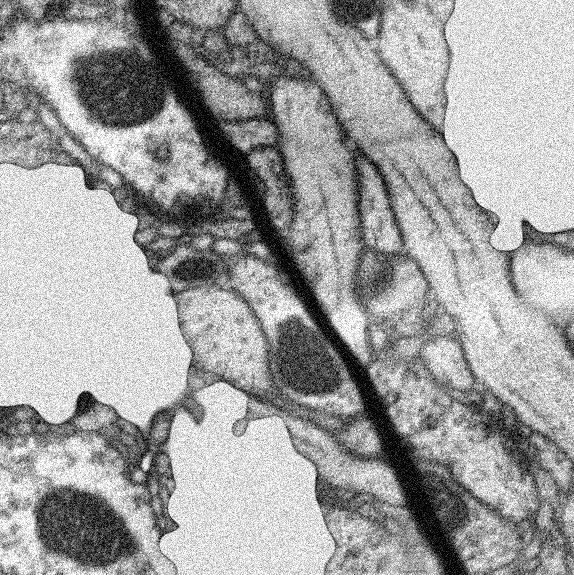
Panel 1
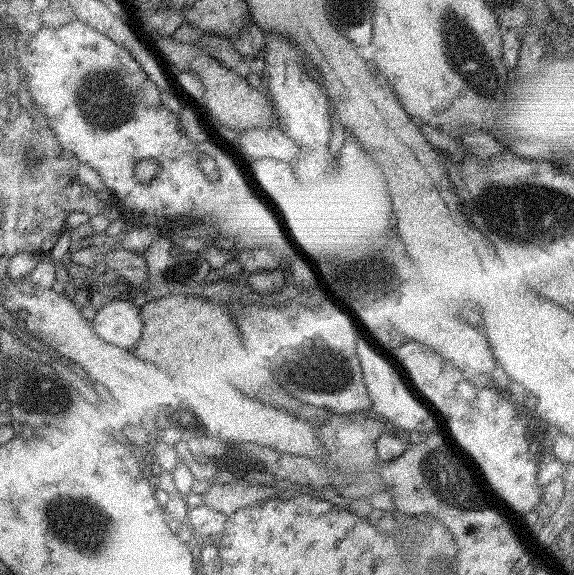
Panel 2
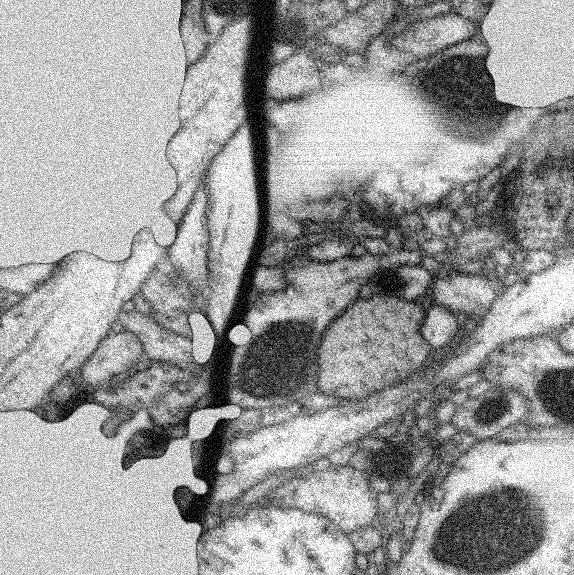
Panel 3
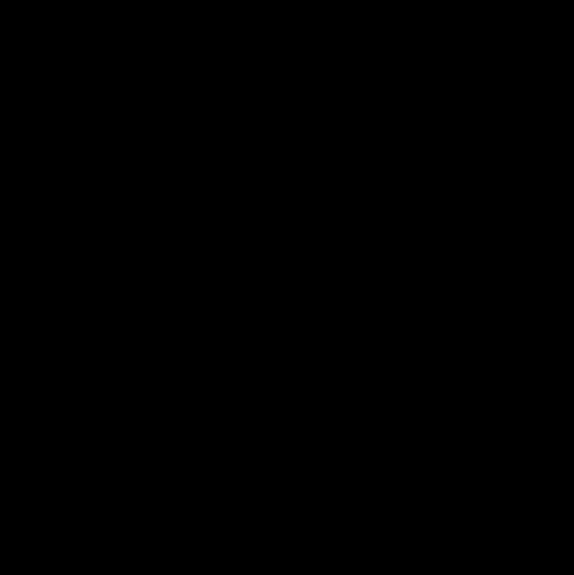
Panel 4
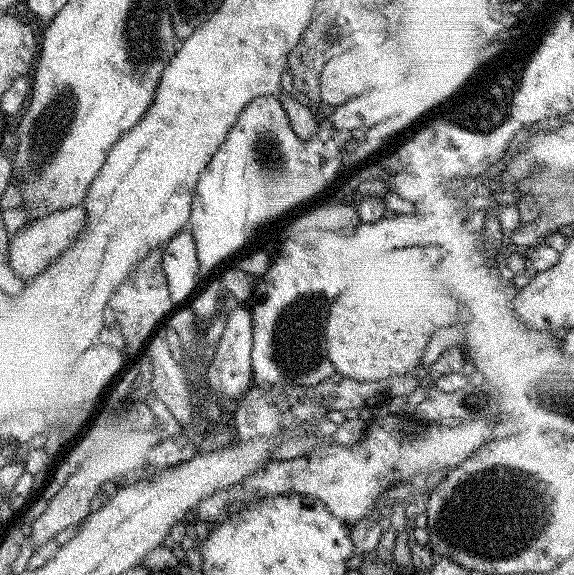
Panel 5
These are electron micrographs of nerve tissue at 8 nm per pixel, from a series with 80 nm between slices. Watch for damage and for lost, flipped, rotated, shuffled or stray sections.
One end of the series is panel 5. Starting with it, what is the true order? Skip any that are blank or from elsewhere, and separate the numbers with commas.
5, 3, 1, 2

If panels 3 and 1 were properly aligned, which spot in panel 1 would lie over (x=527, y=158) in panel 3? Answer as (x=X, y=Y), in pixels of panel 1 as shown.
(x=55, y=150)

